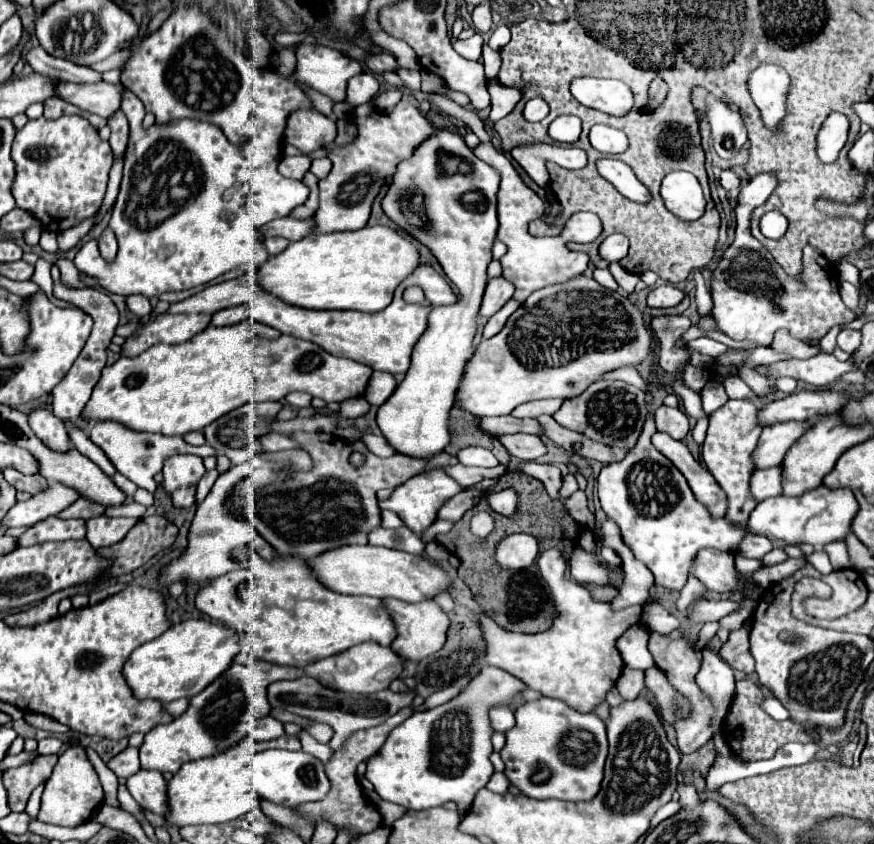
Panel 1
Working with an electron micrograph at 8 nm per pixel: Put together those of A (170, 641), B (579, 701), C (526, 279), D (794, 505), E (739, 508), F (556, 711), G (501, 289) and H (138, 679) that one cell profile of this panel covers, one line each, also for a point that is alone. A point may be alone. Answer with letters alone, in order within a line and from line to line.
A H
B
C
D
E
F
G

